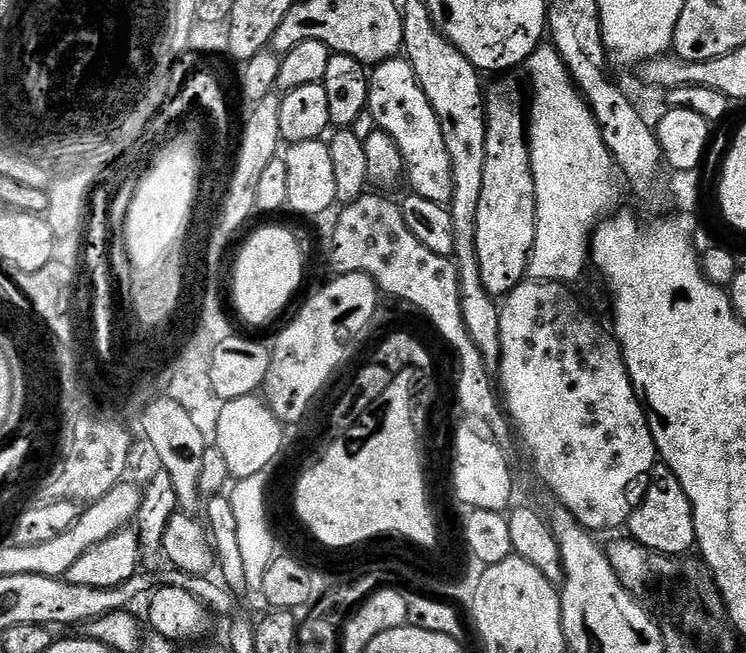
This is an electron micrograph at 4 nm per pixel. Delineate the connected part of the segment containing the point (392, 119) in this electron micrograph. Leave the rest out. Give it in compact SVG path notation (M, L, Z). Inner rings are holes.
M406 58L383 60L371 69L366 110L373 115L375 127L389 135L401 151L409 189L430 202L451 205L452 171L446 142L442 142L442 126L438 126L438 114L434 114L434 106L430 106L430 98L426 98L426 90L417 82Z

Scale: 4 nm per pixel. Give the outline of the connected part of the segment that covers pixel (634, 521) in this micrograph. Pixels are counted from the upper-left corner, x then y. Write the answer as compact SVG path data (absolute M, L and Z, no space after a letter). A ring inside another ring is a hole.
M657 463L650 473L652 485L644 492L640 505L633 507L628 513L626 532L631 539L652 552L662 556L680 558L683 552L696 548L696 531L690 498L686 498L686 490L674 478L672 471L664 463Z

